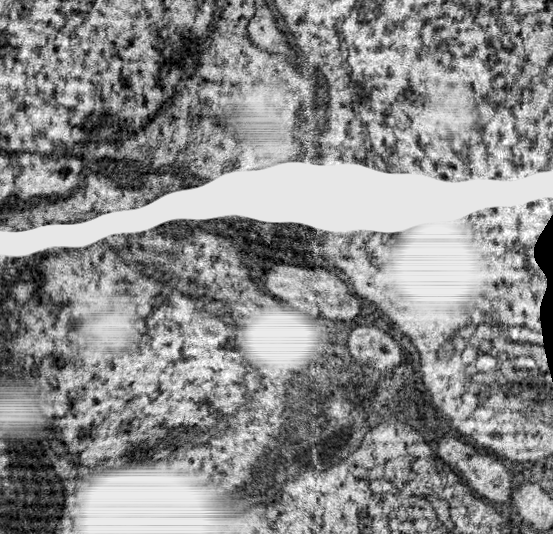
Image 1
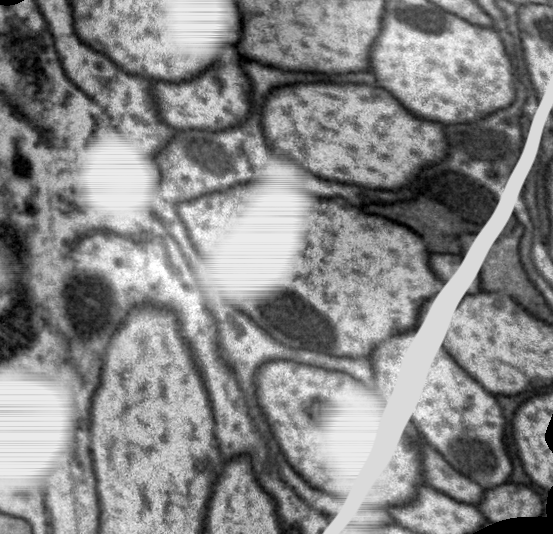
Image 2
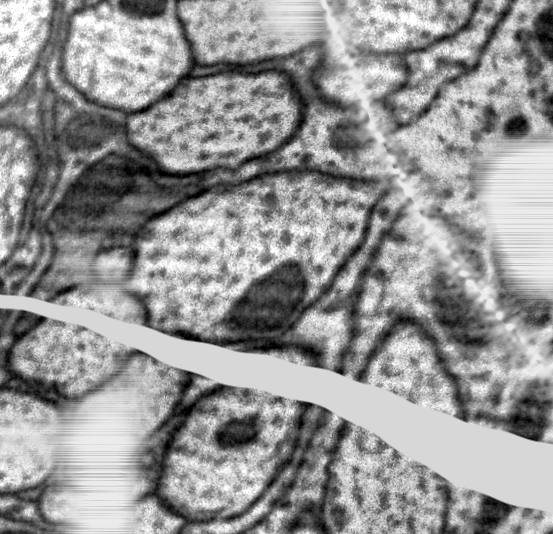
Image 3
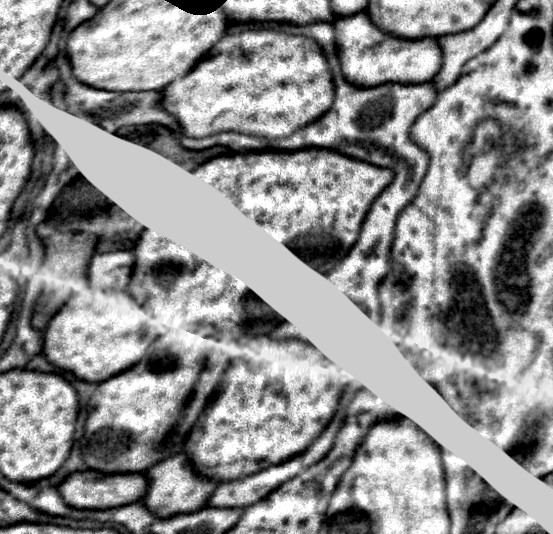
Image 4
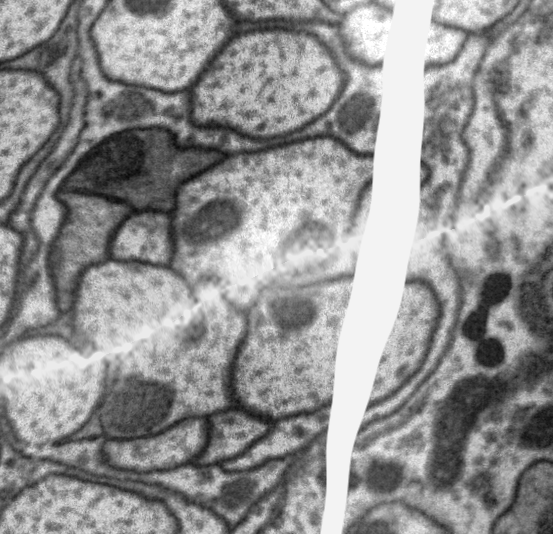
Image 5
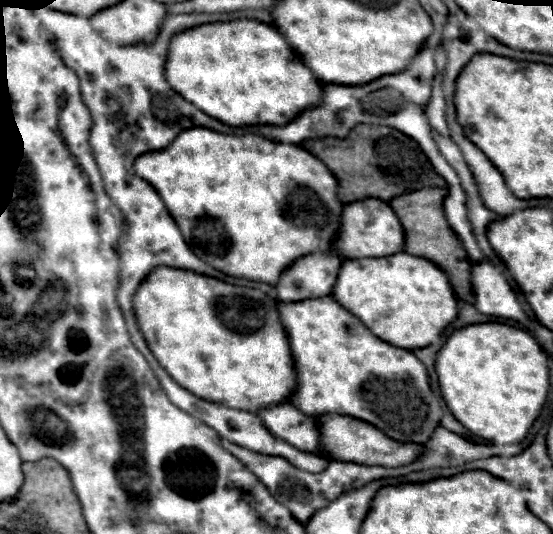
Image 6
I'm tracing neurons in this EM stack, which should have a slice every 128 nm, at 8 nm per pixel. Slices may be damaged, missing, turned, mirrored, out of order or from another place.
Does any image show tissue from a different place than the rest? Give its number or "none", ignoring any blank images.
1

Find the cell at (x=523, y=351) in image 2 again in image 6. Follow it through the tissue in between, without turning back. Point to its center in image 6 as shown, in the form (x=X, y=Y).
(x=403, y=300)

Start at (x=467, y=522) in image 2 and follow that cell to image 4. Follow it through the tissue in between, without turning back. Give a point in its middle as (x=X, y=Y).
(x=173, y=489)

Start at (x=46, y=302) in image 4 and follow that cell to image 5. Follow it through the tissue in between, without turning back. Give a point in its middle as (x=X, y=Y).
(x=92, y=217)

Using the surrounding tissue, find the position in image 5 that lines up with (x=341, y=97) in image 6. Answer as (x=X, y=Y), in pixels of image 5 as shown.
(x=188, y=97)

